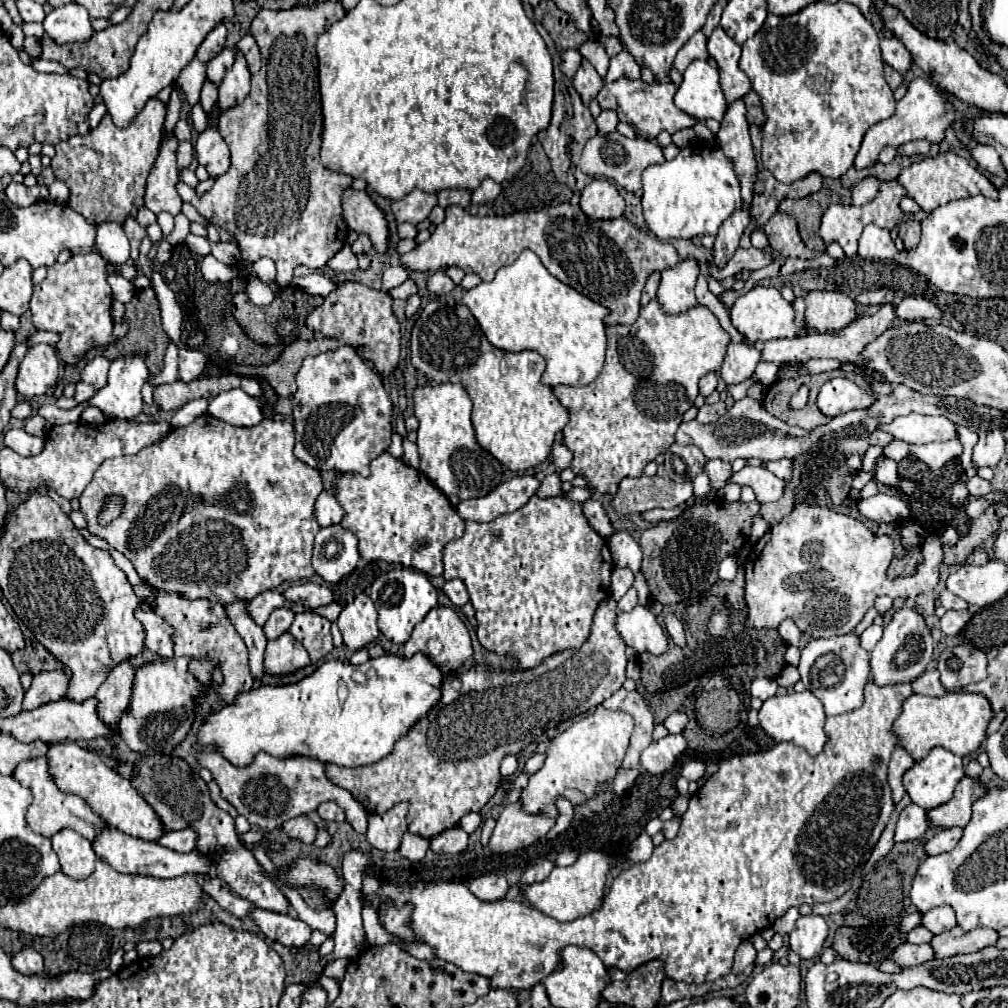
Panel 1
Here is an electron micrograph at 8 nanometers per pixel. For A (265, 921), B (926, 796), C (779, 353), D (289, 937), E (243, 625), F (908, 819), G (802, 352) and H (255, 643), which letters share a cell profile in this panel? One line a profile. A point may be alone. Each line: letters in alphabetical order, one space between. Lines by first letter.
A D
B
C G
E H
F

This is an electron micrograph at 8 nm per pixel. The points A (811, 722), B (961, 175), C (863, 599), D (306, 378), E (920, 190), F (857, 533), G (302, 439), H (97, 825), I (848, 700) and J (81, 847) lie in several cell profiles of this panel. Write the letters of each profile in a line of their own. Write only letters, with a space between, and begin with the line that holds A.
A
B E
C F
D G
H
I
J

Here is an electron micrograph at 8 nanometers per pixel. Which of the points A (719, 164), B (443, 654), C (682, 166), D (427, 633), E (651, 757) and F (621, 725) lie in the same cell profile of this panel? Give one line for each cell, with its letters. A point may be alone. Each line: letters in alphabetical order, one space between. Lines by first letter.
A C
B D
E
F

